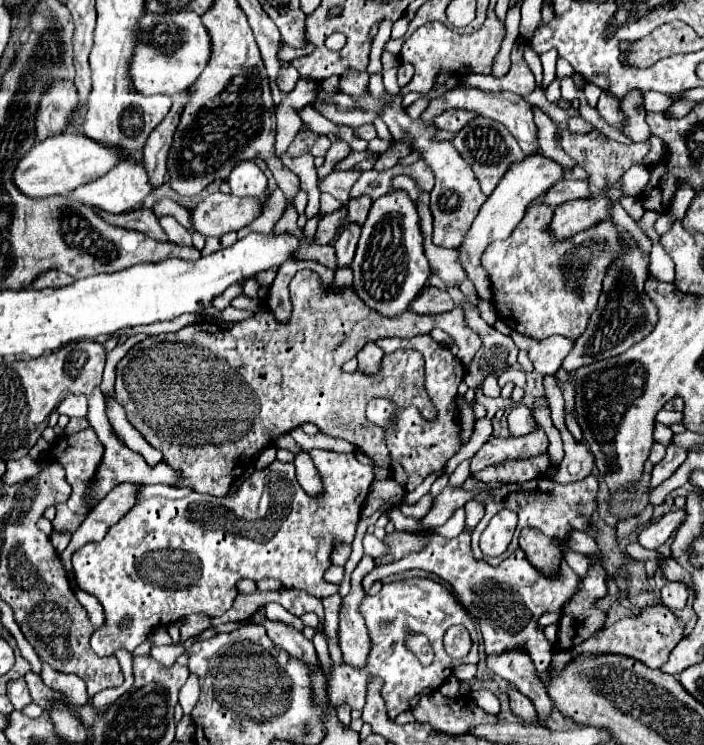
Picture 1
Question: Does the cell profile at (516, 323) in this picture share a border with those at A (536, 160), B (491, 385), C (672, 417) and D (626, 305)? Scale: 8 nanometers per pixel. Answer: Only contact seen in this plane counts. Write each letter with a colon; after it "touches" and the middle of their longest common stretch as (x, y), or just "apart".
A: touches (497, 240)
B: apart
C: apart
D: touches (600, 294)

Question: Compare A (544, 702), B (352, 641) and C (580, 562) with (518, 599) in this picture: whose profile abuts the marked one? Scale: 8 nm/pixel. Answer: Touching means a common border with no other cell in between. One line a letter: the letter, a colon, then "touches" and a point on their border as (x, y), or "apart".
A: touches (521, 649)
B: touches (364, 577)
C: touches (572, 569)

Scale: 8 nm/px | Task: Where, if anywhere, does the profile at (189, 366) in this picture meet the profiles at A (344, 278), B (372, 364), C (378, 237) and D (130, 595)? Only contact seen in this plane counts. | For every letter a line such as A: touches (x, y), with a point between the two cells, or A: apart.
A: touches (340, 288)
B: touches (374, 373)
C: touches (380, 312)
D: touches (208, 492)

